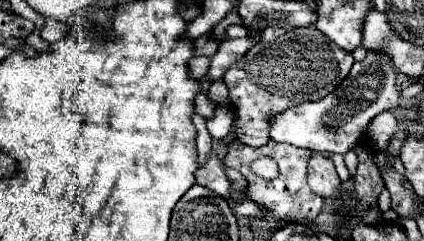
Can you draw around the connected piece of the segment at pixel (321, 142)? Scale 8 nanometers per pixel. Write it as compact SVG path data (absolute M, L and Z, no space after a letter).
M366 51L366 59L352 65L350 75L334 93L326 95L322 101L308 101L276 115L272 119L270 139L320 153L348 153L366 137L366 127L378 113L390 111L398 105L400 93L396 77L398 71L386 53Z

